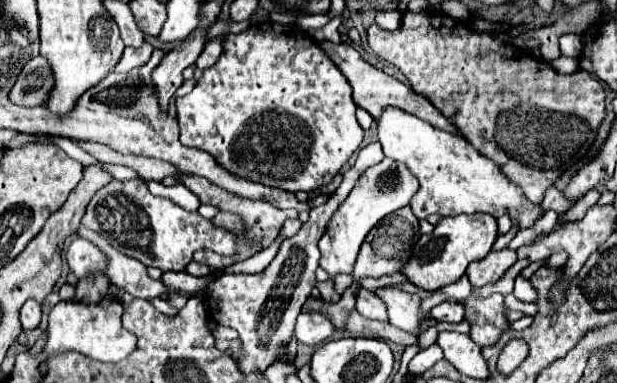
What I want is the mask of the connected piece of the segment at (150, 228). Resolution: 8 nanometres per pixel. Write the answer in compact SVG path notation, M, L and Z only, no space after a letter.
M141 177L131 181L111 181L101 187L87 205L81 223L103 235L121 253L139 259L147 267L157 267L163 273L185 271L197 249L211 249L231 256L239 247L239 237L235 233L203 219L199 213L181 209L171 199L151 195Z

